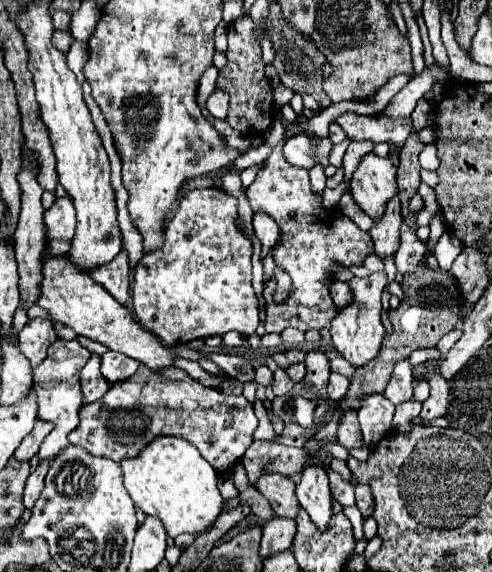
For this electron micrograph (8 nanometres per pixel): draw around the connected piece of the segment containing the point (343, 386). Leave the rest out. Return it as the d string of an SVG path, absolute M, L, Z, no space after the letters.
M332 373L330 375L330 381L328 381L328 397L332 401L338 401L346 395L348 391L348 385L350 385L350 379L344 377L344 375L338 375L338 373Z

